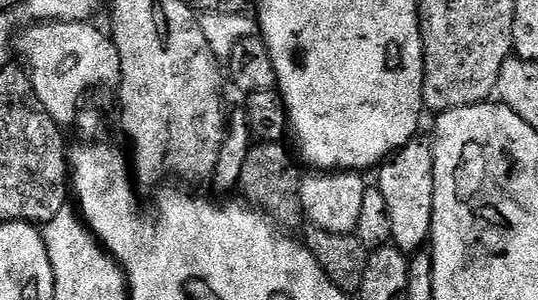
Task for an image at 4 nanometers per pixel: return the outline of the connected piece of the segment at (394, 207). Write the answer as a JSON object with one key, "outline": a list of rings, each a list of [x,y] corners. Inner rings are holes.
{"outline":[[[416,138],[410,144],[406,144],[394,153],[378,169],[379,184],[378,191],[382,192],[387,202],[387,209],[391,214],[391,234],[394,243],[402,248],[404,252],[411,254],[416,250],[422,249],[423,243],[432,239],[431,227],[435,221],[435,213],[437,211],[437,152],[430,148],[427,144],[422,144],[422,139]]]}

